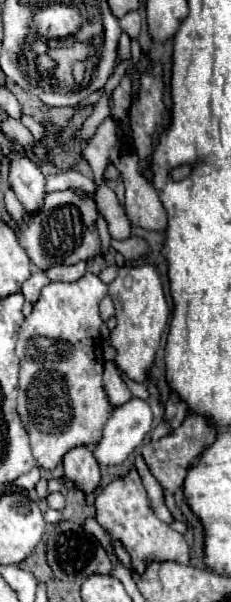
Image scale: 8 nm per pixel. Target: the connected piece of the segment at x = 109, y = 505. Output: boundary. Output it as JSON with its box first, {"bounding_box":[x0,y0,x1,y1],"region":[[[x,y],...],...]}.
{"bounding_box":[94,471,190,575],"region":[[[136,471],[112,481],[108,487],[104,487],[100,493],[96,493],[94,507],[96,507],[94,519],[106,529],[106,533],[112,537],[112,541],[122,541],[124,549],[130,553],[134,573],[142,575],[150,561],[190,563],[190,547],[188,547],[184,535],[174,531],[168,523],[160,521],[154,515],[148,493]]]}

